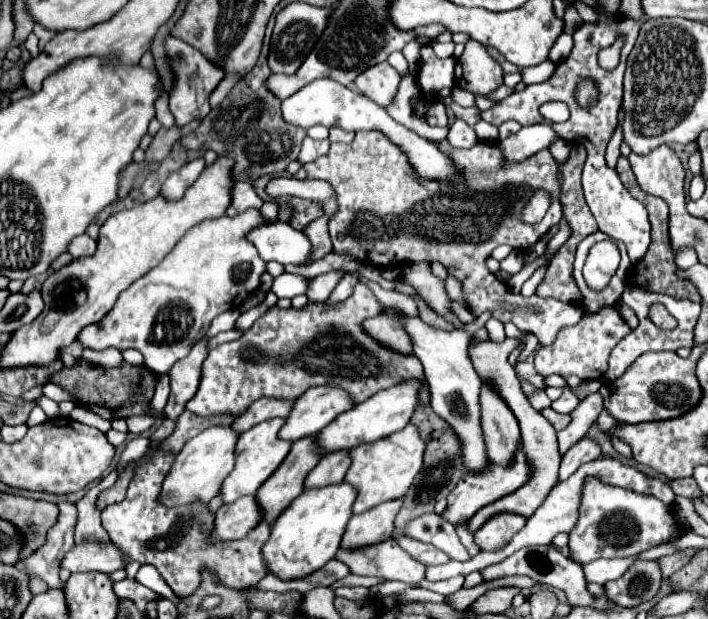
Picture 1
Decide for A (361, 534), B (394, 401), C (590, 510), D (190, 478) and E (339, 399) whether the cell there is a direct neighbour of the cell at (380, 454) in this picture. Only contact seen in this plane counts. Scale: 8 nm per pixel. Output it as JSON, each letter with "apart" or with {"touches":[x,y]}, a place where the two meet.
{"A":{"touches":[378,503]},"B":{"touches":[381,437]},"C":"apart","D":"apart","E":"apart"}

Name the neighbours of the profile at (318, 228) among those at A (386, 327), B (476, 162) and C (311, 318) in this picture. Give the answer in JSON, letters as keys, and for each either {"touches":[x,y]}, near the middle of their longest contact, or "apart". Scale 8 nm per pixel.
{"A":"apart","B":{"touches":[329,234]},"C":"apart"}

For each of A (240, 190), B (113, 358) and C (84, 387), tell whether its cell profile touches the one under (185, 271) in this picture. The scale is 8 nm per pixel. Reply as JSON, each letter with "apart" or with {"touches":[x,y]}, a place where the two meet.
{"A":{"touches":[242,212]},"B":{"touches":[103,349]},"C":{"touches":[152,371]}}

